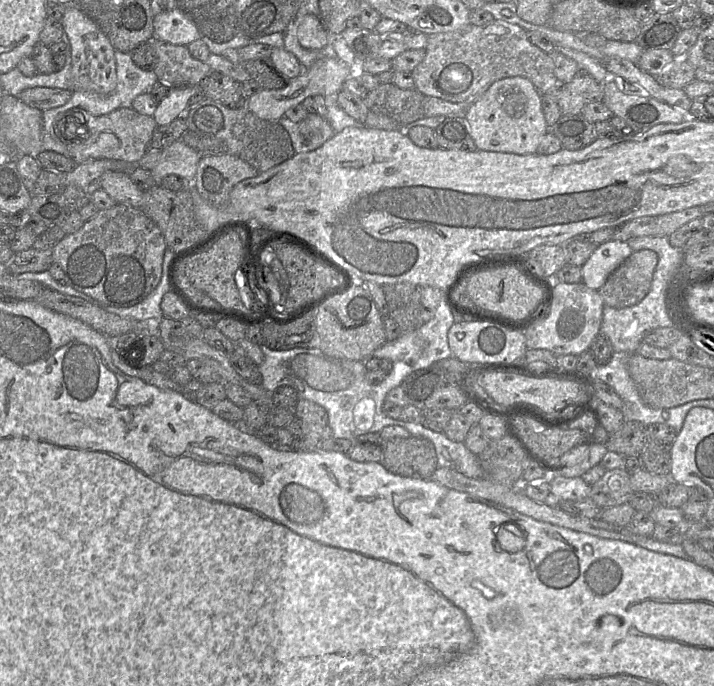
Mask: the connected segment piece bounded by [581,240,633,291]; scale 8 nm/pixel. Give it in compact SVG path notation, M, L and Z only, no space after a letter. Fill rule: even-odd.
M609 240L599 244L581 266L582 282L598 291L608 276L633 252L626 241Z

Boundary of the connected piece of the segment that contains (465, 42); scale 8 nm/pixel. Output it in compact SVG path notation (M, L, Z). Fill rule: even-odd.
M495 20L486 26L469 24L451 31L428 35L425 57L412 71L415 88L425 97L470 105L478 99L492 83L506 77L520 76L532 82L540 93L550 87L554 75L554 57L534 45L526 36L526 31L516 24Z

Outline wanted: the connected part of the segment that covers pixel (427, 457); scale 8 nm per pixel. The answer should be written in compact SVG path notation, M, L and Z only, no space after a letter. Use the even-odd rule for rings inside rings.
M414 435L384 440L380 463L395 475L413 479L432 479L438 468L433 443Z

